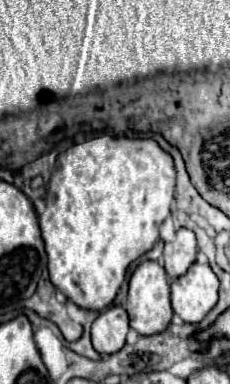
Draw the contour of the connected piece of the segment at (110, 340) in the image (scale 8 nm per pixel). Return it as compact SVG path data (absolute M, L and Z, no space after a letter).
M110 306L92 324L92 346L98 354L114 354L126 344L130 330L128 314L122 306Z

